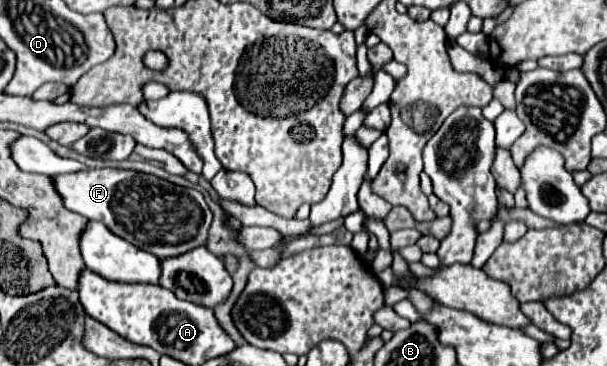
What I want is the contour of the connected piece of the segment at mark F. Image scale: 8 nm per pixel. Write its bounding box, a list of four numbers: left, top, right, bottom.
[53,169,213,259]

